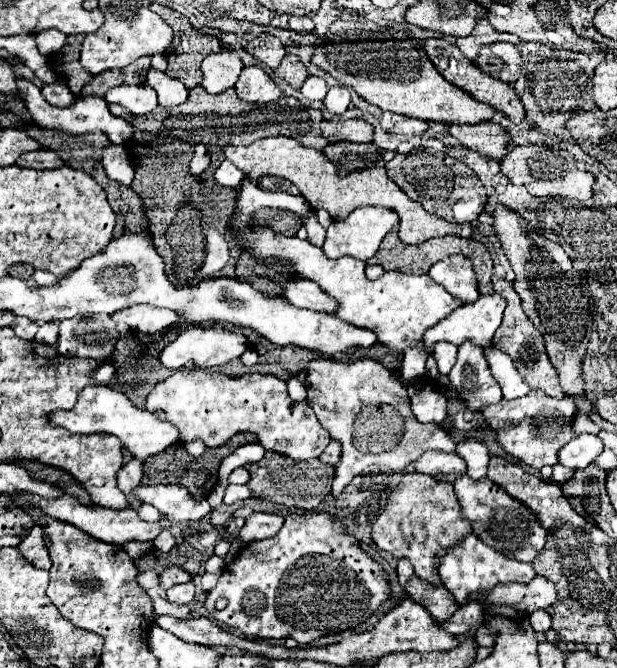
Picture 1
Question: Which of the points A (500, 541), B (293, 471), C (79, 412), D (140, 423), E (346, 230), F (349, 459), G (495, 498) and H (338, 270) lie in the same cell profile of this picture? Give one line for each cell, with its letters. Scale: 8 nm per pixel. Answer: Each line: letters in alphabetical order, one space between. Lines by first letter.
A G
B
C D
E
F
H

